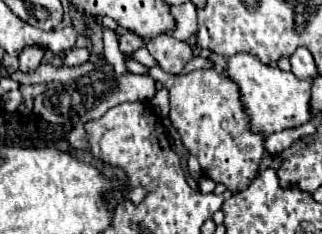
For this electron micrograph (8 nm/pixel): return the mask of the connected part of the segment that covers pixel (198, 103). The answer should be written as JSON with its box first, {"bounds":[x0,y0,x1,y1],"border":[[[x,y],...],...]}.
{"bounds":[151,67,265,195],"border":[[[153,67],[151,77],[169,89],[169,121],[181,135],[187,151],[201,163],[203,173],[215,183],[223,183],[233,195],[247,189],[255,181],[259,163],[265,157],[265,135],[251,131],[237,83],[215,69],[171,75],[161,67]]]}

